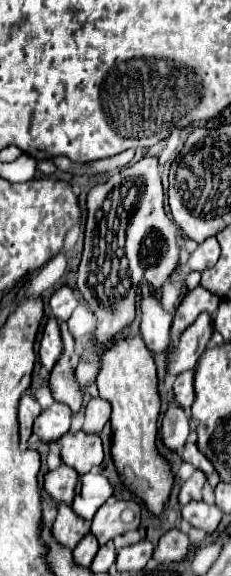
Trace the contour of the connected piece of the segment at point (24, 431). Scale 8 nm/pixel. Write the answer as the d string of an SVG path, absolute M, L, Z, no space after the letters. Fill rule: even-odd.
M24 395L20 399L20 407L18 407L18 421L20 421L20 443L26 445L30 435L32 435L32 423L34 419L40 415L40 405L36 403L36 399L32 395Z

